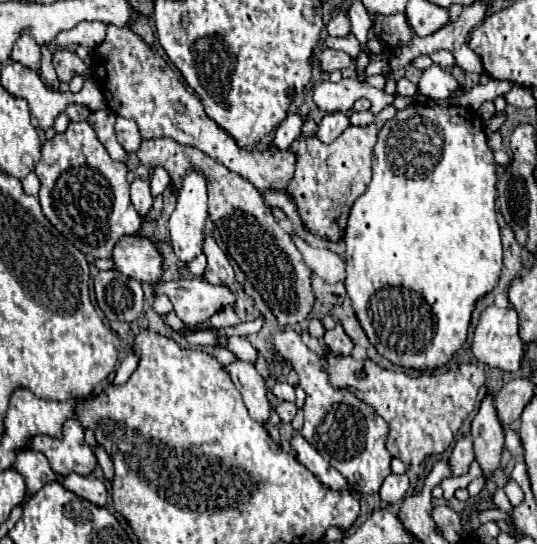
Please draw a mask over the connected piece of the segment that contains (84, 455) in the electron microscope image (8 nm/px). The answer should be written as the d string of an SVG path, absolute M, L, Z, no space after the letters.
M77 416L65 420L61 438L35 434L29 438L27 448L45 454L51 470L59 476L67 476L71 472L89 476L97 466L95 452L89 448L87 442L83 442L83 426L79 424Z

